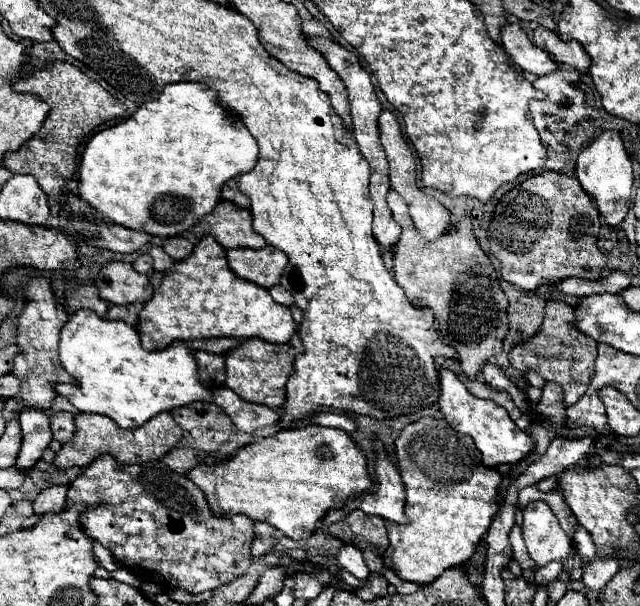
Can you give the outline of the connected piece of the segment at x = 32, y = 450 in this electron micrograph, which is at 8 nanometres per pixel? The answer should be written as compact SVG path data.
M26 408L20 414L20 426L22 426L24 440L16 460L16 468L22 468L22 472L28 472L42 458L42 452L52 442L52 432L50 432L48 416L32 408Z

